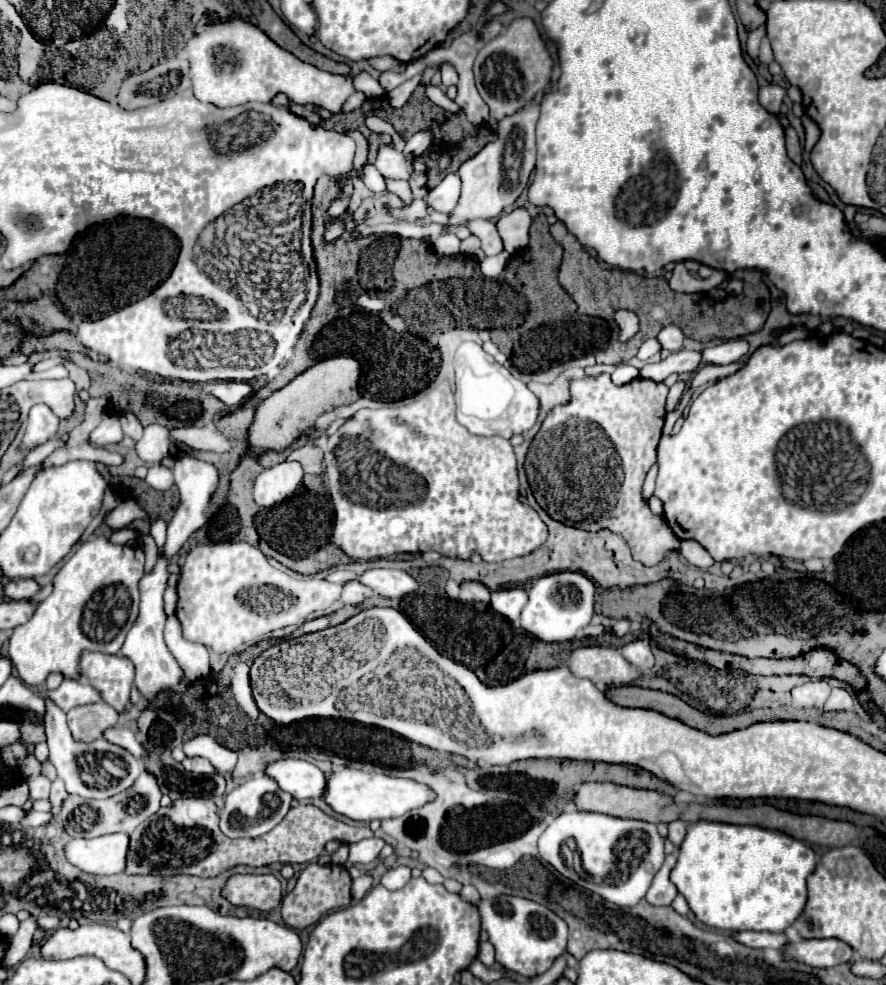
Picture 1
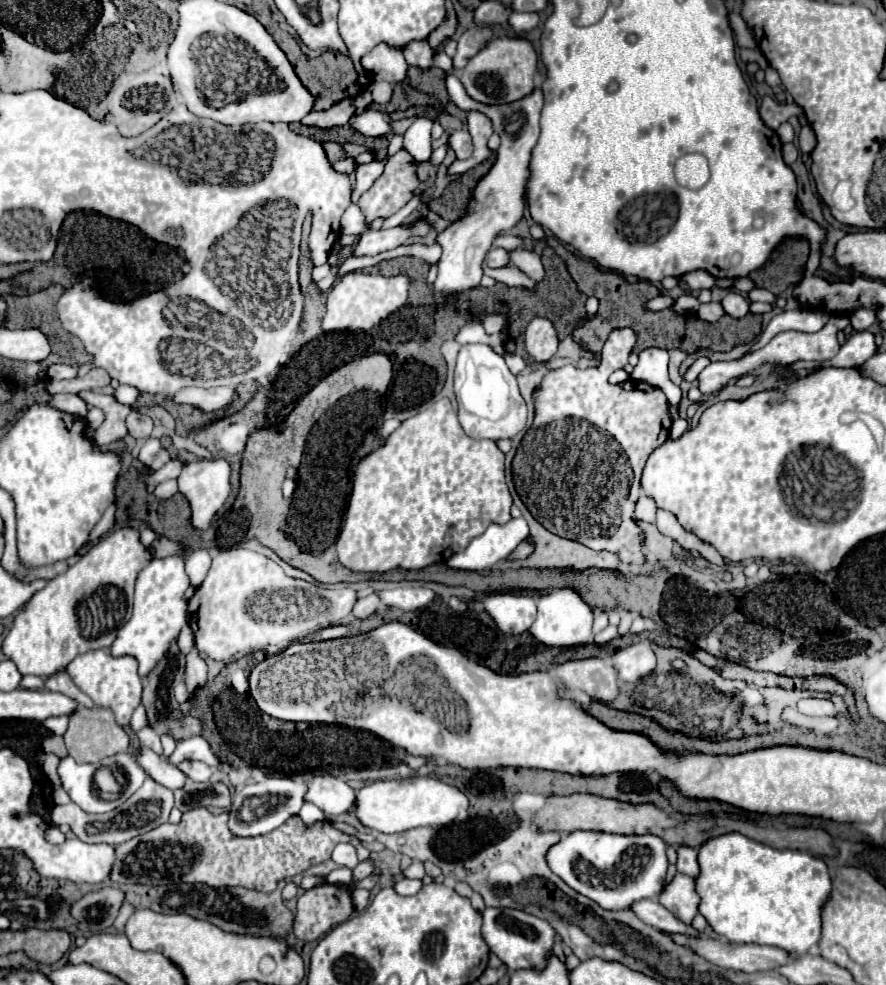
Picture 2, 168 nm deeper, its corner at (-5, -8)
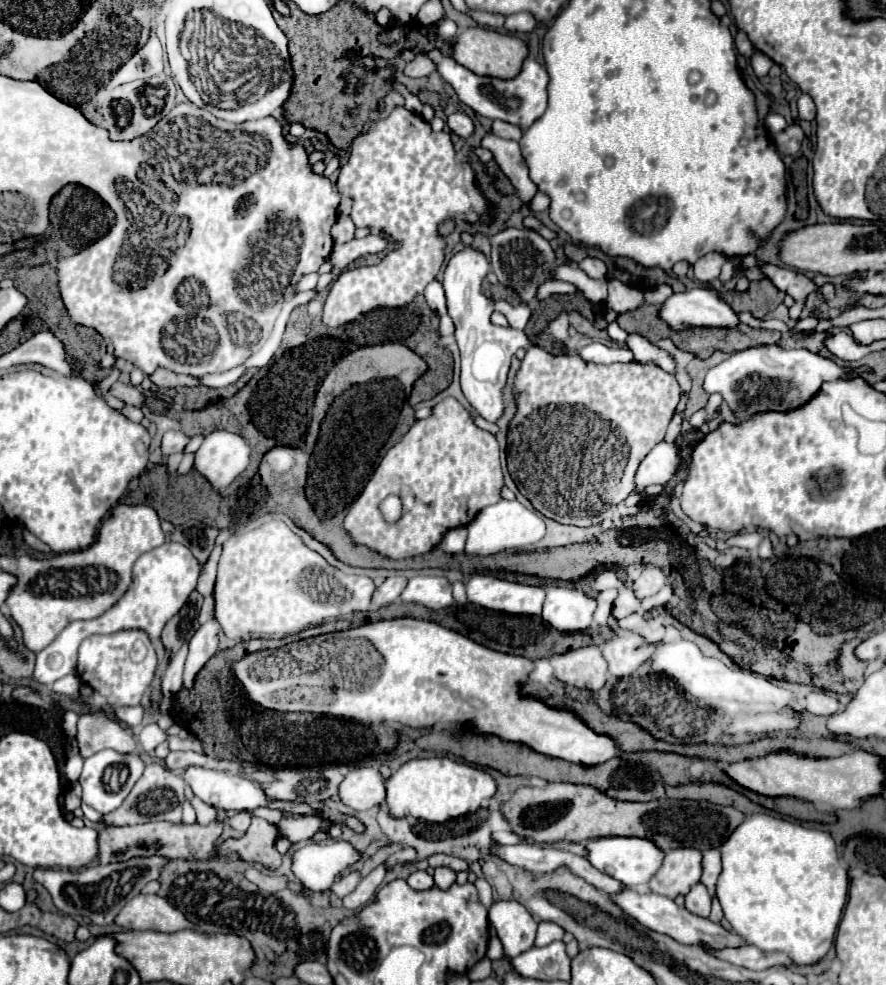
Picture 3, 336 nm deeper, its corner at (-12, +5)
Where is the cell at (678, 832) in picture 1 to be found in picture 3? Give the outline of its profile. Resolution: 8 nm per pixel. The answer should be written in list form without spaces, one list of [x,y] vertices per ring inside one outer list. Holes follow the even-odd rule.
[[[707,849],[707,851],[701,851],[703,855],[703,875],[701,875],[701,881],[707,885],[709,893],[715,895],[715,881],[721,873],[721,859],[719,859],[719,851],[717,849]]]

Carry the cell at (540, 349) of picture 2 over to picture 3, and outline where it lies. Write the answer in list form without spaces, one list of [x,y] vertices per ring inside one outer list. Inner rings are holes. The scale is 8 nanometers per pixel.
[[[533,345],[529,347],[527,355],[521,361],[521,369],[517,373],[517,399],[519,399],[519,413],[517,417],[511,421],[509,425],[509,445],[507,445],[507,469],[517,485],[517,489],[531,501],[531,505],[545,517],[555,519],[559,523],[565,525],[577,525],[577,527],[595,527],[603,521],[611,523],[613,515],[611,515],[611,507],[617,503],[623,503],[633,491],[635,491],[635,473],[639,463],[645,459],[645,455],[663,441],[665,437],[665,429],[675,413],[675,405],[679,403],[679,393],[681,387],[677,383],[677,379],[669,373],[665,373],[663,369],[655,369],[655,365],[639,365],[637,361],[631,363],[611,363],[611,365],[597,365],[597,363],[587,363],[583,361],[579,355],[569,355],[569,353],[561,353],[561,355],[553,355],[547,353],[545,349]]]

